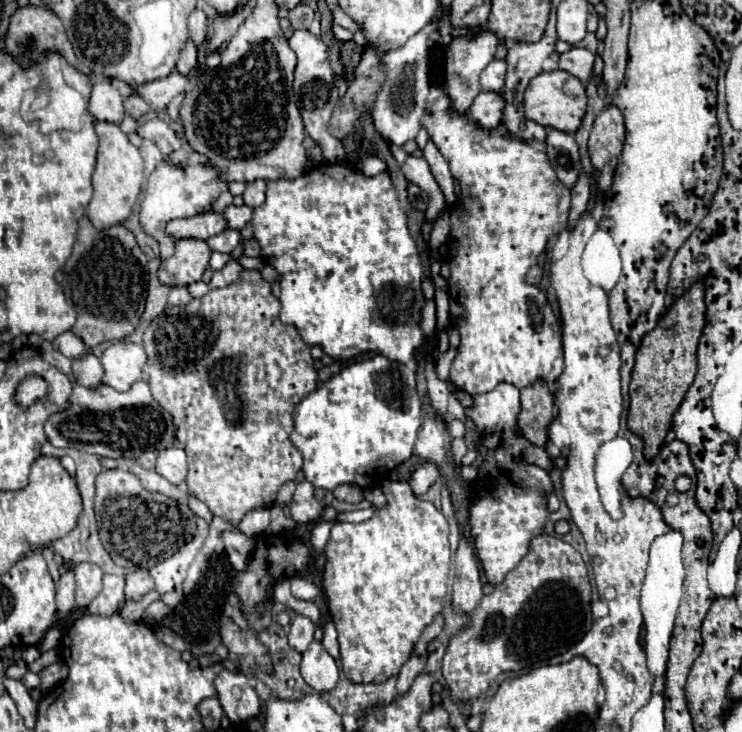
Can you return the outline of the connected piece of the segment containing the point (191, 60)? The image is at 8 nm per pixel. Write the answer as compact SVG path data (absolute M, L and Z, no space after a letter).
M188 40L180 52L180 60L176 64L176 70L180 74L188 74L194 66L196 66L196 44L192 40Z

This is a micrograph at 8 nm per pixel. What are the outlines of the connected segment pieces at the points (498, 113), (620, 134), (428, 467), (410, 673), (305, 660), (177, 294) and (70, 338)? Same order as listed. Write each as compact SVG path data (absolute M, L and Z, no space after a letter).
M480 92L474 100L474 104L470 106L470 114L472 118L488 130L494 130L500 126L502 122L502 110L506 106L506 100L500 92Z
M614 104L606 106L596 116L596 122L588 140L590 158L596 170L602 170L602 166L608 164L612 156L618 156L622 152L624 136L626 136L626 128L624 128L624 116L620 108Z
M430 462L422 464L410 478L410 486L412 486L414 496L424 496L428 492L428 488L438 480L438 476L440 476L440 472L438 472L436 464L430 464Z
M412 654L412 656L404 662L404 666L402 666L400 674L398 674L398 684L396 684L398 696L402 696L402 694L412 686L414 678L416 678L418 674L422 674L422 670L424 670L424 666L426 666L426 660L428 660L428 656Z
M314 640L302 654L300 672L304 682L318 694L334 690L338 682L338 666L334 658L326 652L322 642Z
M174 286L170 290L168 306L184 306L184 304L190 304L190 302L192 302L192 296L190 296L186 286Z
M74 332L60 334L52 344L56 350L60 350L66 358L72 358L72 360L82 360L90 352L90 348Z

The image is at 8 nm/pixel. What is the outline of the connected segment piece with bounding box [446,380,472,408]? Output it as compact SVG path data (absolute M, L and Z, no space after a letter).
M446 380L446 384L448 384L448 388L450 388L450 392L452 392L452 396L454 398L458 398L458 402L464 406L464 408L468 408L468 406L472 406L472 396L468 394L468 392L464 392L464 390L460 390L460 388L456 388L450 380Z

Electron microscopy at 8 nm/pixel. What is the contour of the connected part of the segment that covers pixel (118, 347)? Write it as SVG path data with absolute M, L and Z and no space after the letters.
M116 342L112 344L104 356L102 356L102 366L104 366L104 378L102 382L106 386L112 386L114 390L126 392L132 388L134 382L142 378L142 368L146 364L148 356L140 344L134 342Z

